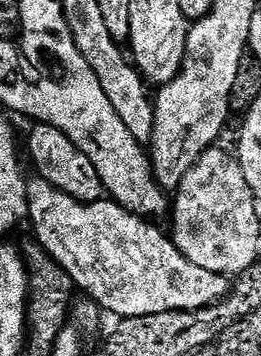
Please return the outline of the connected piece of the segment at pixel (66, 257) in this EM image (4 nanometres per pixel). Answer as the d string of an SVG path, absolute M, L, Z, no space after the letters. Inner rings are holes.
M37 175L27 180L26 193L30 197L28 225L34 228L33 240L74 280L75 286L81 292L82 289L86 292L83 294L89 300L95 301L99 309L107 314L115 313L115 318L207 309L210 305L223 301L231 291L232 281L227 274L204 271L204 267L196 267L188 259L184 259L184 255L174 246L173 240L167 234L165 237L154 226L157 224L139 217L136 213L129 213L113 199L89 203L77 201Z

